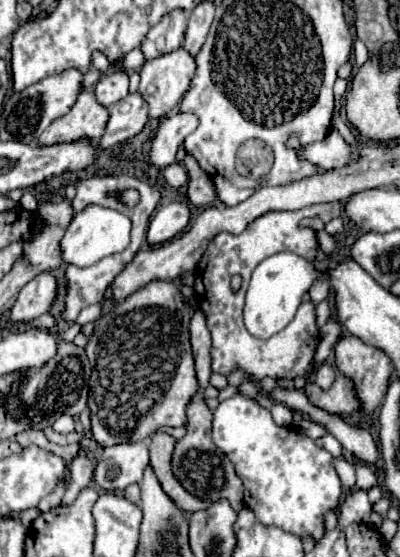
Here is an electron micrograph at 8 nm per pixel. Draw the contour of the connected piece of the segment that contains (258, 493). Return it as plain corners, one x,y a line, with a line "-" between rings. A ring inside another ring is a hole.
234,395
212,411
212,439
218,449
222,449
236,467
238,477
244,483
244,505
256,515
256,521
266,527
280,527
300,539
312,537
320,541
324,537
324,515
336,511
342,503
342,481
332,465
332,455
318,447
314,439
298,433
294,427
280,427
274,423
268,409
264,409
256,399

